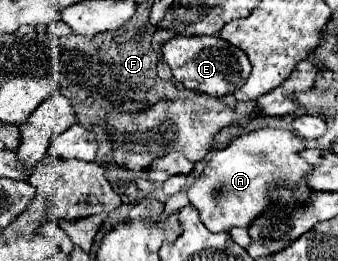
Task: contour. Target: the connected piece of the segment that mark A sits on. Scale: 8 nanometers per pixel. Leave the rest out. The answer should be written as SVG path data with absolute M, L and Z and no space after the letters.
M262 128L242 134L236 142L230 142L226 148L210 156L210 160L202 166L196 182L188 188L188 200L200 210L200 220L204 226L210 228L210 232L226 232L234 226L248 228L248 224L252 224L252 220L260 216L258 208L268 208L270 204L296 210L304 206L314 192L312 188L308 188L306 182L306 176L312 168L308 168L308 162L300 156L300 152L304 150L306 140L284 128Z

